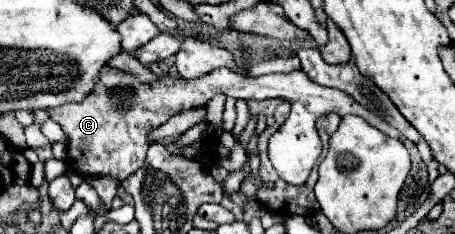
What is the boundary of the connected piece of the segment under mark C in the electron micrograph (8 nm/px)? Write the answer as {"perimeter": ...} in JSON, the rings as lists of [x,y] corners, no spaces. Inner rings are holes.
{"perimeter":[[[107,66],[103,68],[103,72],[99,72],[91,96],[85,96],[83,102],[49,108],[47,112],[49,118],[55,120],[67,136],[65,162],[71,168],[71,172],[77,172],[85,178],[105,176],[121,182],[143,166],[149,148],[147,136],[153,128],[165,124],[173,114],[205,106],[217,92],[245,100],[281,98],[291,102],[293,122],[279,126],[279,130],[269,138],[269,160],[277,174],[289,184],[305,184],[307,176],[311,174],[311,168],[321,154],[321,140],[315,132],[315,120],[327,112],[335,112],[339,116],[361,116],[383,134],[391,138],[401,138],[401,132],[397,128],[391,128],[391,124],[379,120],[379,116],[373,116],[373,112],[367,112],[367,108],[359,106],[357,100],[351,100],[347,92],[337,92],[335,88],[319,86],[311,82],[301,70],[293,70],[289,74],[267,74],[251,78],[233,72],[231,68],[215,68],[215,72],[209,72],[207,76],[193,80],[165,74],[159,80],[155,80],[155,84],[139,84],[139,80],[135,80],[129,72]]]}

